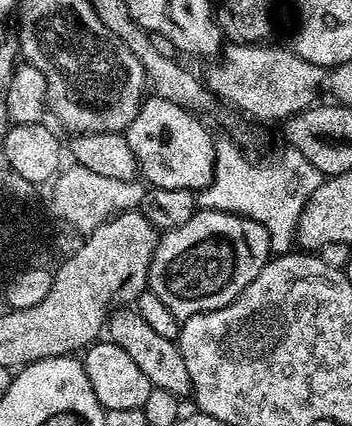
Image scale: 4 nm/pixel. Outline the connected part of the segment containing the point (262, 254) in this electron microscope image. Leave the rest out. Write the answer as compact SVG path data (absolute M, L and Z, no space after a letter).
M199 209L193 217L189 217L189 221L185 221L185 225L160 234L149 269L149 290L157 293L157 297L161 297L161 301L165 301L165 305L169 305L172 313L182 321L197 313L229 305L244 291L249 281L253 281L253 277L261 273L272 255L271 234L266 225L232 212Z

